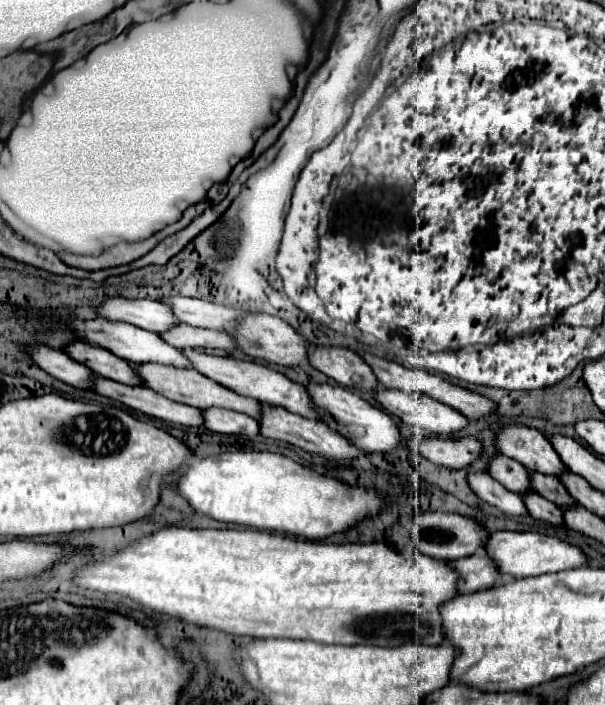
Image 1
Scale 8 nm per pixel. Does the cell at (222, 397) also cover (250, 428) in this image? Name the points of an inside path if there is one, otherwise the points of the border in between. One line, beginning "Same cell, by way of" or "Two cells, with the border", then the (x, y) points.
Two cells, with the border (201, 410), (217, 407), (247, 414), (247, 416), (258, 420)

